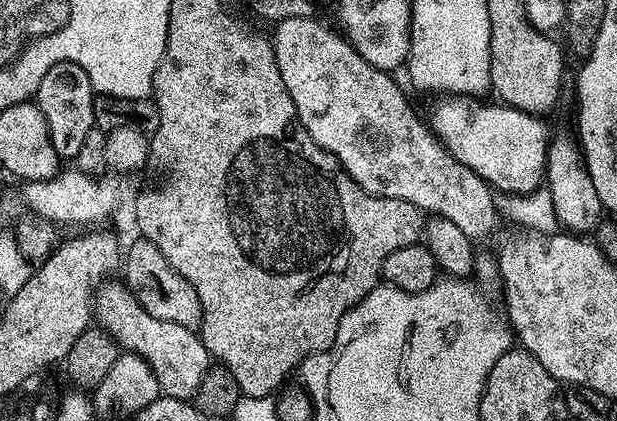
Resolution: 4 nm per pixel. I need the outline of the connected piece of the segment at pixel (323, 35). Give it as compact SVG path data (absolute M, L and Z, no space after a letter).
M291 17L290 19L280 20L276 24L277 32L271 35L271 42L273 45L273 52L275 53L275 61L279 65L279 73L283 77L283 85L287 85L287 93L291 93L291 101L295 101L295 109L297 110L297 118L307 129L307 133L316 141L323 149L327 149L335 156L341 167L345 170L356 183L361 186L364 191L371 193L372 195L378 195L379 197L391 197L392 199L402 199L408 203L413 203L417 207L420 207L422 212L432 213L434 216L452 221L454 225L459 225L459 229L467 235L472 241L478 241L489 235L497 227L497 219L499 220L499 207L489 194L491 194L491 188L485 180L481 179L471 169L467 169L467 165L460 163L458 159L454 157L441 144L440 139L433 134L428 122L424 118L420 119L419 116L413 112L413 107L409 104L407 96L401 92L401 87L396 83L394 76L387 71L380 71L378 68L373 68L371 64L368 64L361 56L357 55L356 49L345 37L340 34L335 35L331 28L325 23L320 23L317 17Z

